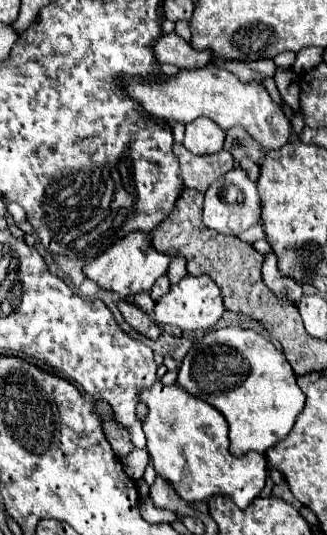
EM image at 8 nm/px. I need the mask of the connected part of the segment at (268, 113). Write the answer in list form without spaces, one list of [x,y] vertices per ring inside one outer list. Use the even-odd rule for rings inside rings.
[[[220,65],[180,71],[176,77],[166,77],[166,75],[160,77],[162,77],[160,83],[154,81],[128,83],[126,91],[132,99],[136,99],[144,107],[146,113],[162,121],[190,123],[198,117],[208,117],[224,131],[240,125],[254,137],[254,141],[262,145],[264,151],[280,149],[294,135],[290,119],[284,115],[282,107],[276,101],[272,101],[272,97],[268,95],[266,87],[260,81],[242,83],[238,81],[238,77],[234,77],[230,71],[226,71]]]

